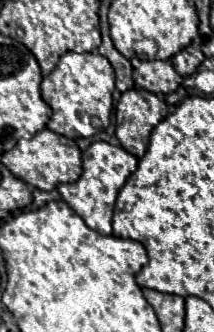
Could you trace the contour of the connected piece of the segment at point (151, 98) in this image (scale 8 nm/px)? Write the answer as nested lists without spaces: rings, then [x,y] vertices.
[[[132,88],[122,94],[116,106],[116,138],[122,148],[136,158],[142,158],[150,132],[168,114],[168,106],[156,94],[144,88]]]

